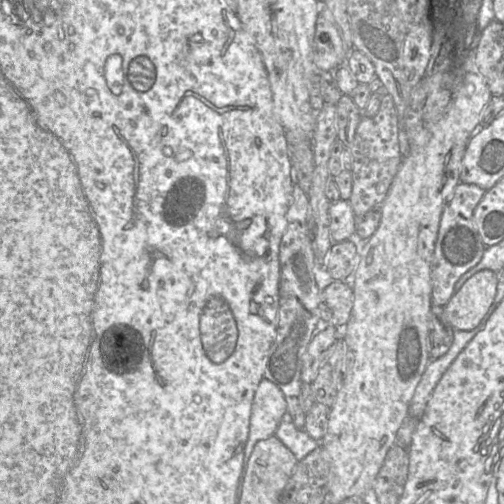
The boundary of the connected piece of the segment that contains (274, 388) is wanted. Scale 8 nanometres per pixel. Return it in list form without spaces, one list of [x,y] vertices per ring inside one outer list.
[[[262,378],[252,400],[246,452],[251,452],[258,441],[274,435],[285,413],[283,392],[275,383]]]

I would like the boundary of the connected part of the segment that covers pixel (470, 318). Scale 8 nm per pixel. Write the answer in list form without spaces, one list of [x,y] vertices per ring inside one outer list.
[[[479,270],[457,289],[443,306],[446,321],[455,330],[476,328],[492,306],[498,285],[498,273]]]

